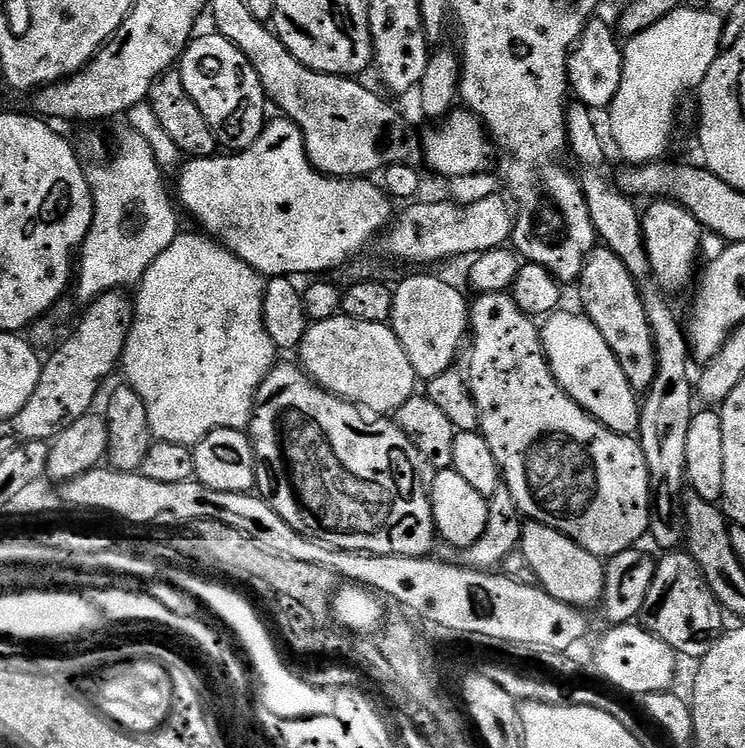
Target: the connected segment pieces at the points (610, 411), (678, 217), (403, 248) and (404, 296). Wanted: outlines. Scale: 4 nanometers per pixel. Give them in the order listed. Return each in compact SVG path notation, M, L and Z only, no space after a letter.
M564 311L553 312L540 328L540 339L544 341L544 353L556 384L562 386L565 394L574 398L582 410L589 412L612 432L635 437L640 431L641 401L633 392L626 374L622 374L622 366L614 350L610 350L606 338L602 338L602 330L598 330L587 315L579 311Z
M660 198L649 204L652 205L648 209L646 207L643 209L642 219L646 250L652 263L652 275L665 289L684 288L691 282L692 275L696 272L696 259L700 256L700 247L704 244L706 229L700 225L698 218L694 218L694 214L687 212L683 206L677 204L674 200Z
M484 196L465 208L460 204L409 203L405 207L408 209L395 217L390 231L379 241L380 248L388 255L389 261L405 260L408 264L432 264L451 256L472 258L503 248L511 241L512 229L516 226L513 205L505 200L500 196Z
M436 276L404 278L394 288L390 327L402 342L417 377L427 382L457 363L460 343L465 343L470 332L470 304L454 285Z

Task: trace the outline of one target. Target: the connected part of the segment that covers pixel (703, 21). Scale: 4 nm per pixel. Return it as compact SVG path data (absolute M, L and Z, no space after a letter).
M685 6L674 10L670 14L666 14L666 18L662 18L662 22L654 22L654 26L650 26L650 30L642 30L642 34L631 37L623 45L624 69L622 70L622 86L618 86L618 94L610 105L610 113L612 112L612 136L616 139L616 144L620 147L620 152L625 156L629 165L633 164L654 164L665 159L664 156L668 152L668 147L672 144L672 131L676 128L676 111L680 108L680 99L687 94L688 91L699 89L700 84L706 78L706 74L710 70L710 66L714 66L716 57L720 55L722 47L720 39L723 36L723 26L725 17L719 12L703 12L700 8L691 8Z

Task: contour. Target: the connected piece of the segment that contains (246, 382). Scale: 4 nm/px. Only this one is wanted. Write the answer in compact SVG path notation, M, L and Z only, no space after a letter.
M192 232L186 233L185 236L184 233L177 234L174 242L170 242L170 246L166 246L166 250L162 250L162 254L158 254L158 258L152 263L150 270L146 270L144 279L138 285L140 297L135 297L134 300L132 329L124 347L122 361L122 372L124 368L124 376L128 379L125 380L127 387L133 388L138 394L138 398L142 398L142 402L146 402L146 414L150 418L150 430L153 437L156 440L178 442L189 446L199 444L202 438L206 438L216 428L247 429L249 422L252 421L252 408L256 405L258 390L278 363L278 357L276 357L278 350L274 346L274 342L270 342L270 334L266 334L264 325L265 277L242 257L234 255L230 249L225 248L219 240L214 240L207 234L199 235L195 236Z

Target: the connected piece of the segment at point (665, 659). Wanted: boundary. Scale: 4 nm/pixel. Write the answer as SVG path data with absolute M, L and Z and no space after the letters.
M636 622L617 624L608 630L601 640L595 641L594 671L602 679L609 680L614 687L624 692L633 692L637 698L643 698L649 692L666 692L673 687L678 653L662 642L662 638Z

